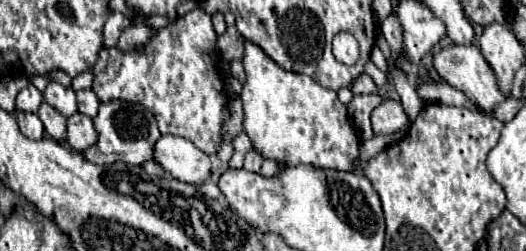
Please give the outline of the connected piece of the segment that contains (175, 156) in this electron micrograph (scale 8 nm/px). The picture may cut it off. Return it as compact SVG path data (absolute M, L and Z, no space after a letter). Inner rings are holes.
M160 135L152 147L154 161L174 179L200 185L210 177L210 157L196 149L192 141L176 135Z

